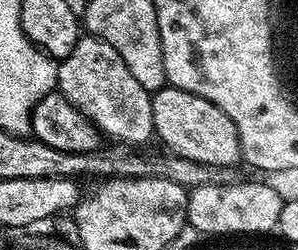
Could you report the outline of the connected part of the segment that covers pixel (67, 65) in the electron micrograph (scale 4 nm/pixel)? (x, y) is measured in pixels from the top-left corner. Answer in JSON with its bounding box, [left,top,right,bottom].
[56,33,154,143]

